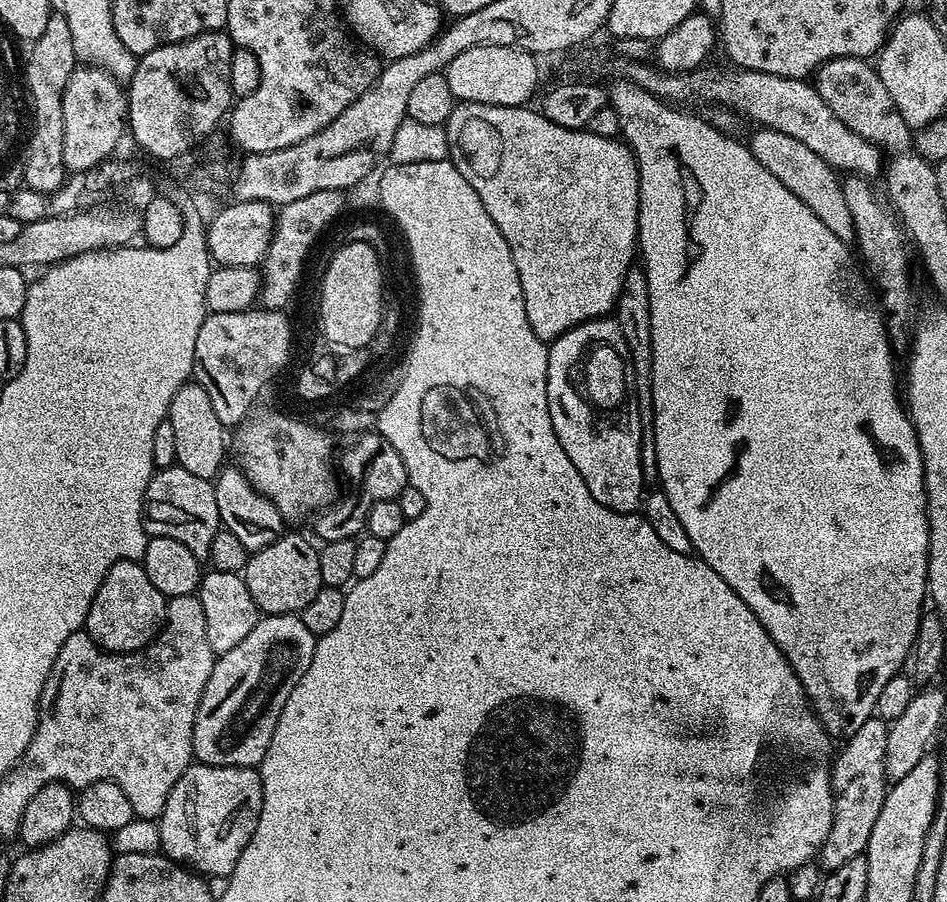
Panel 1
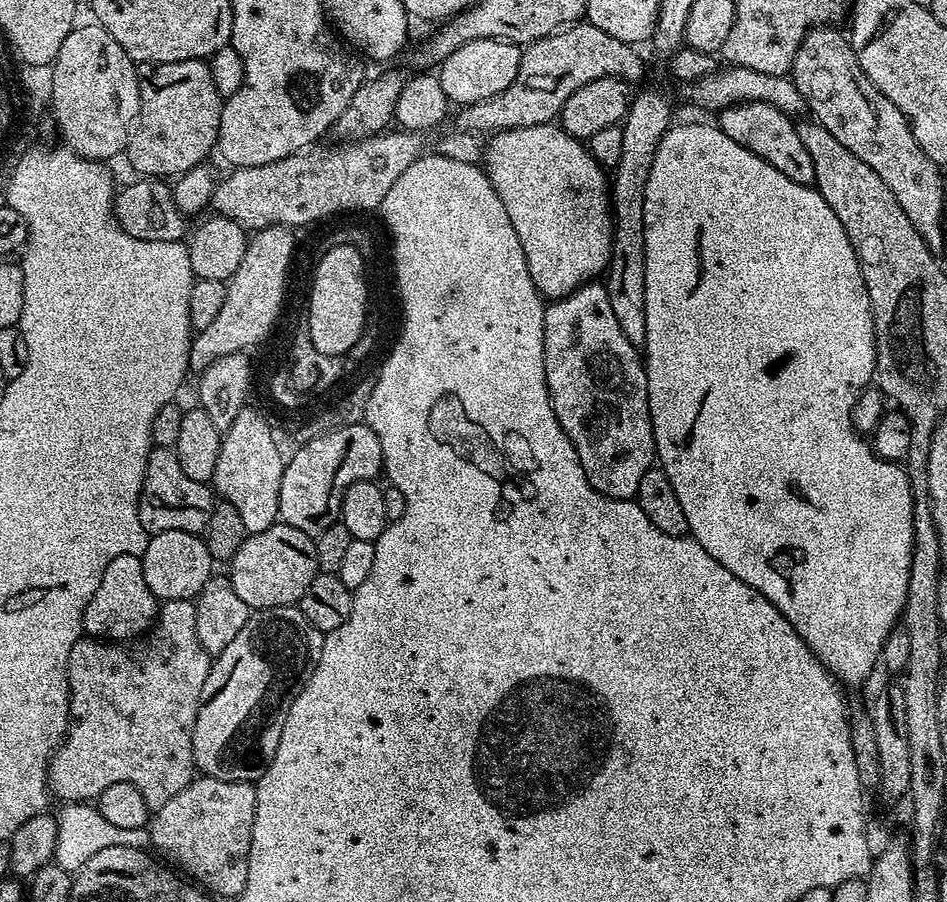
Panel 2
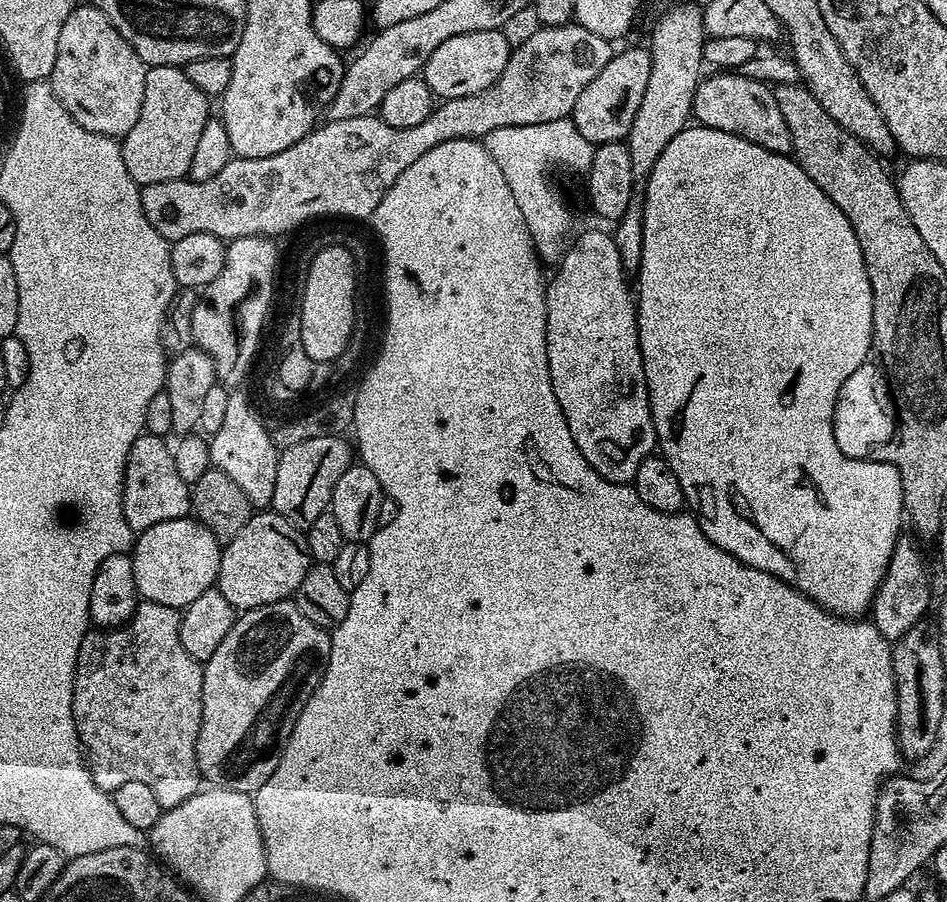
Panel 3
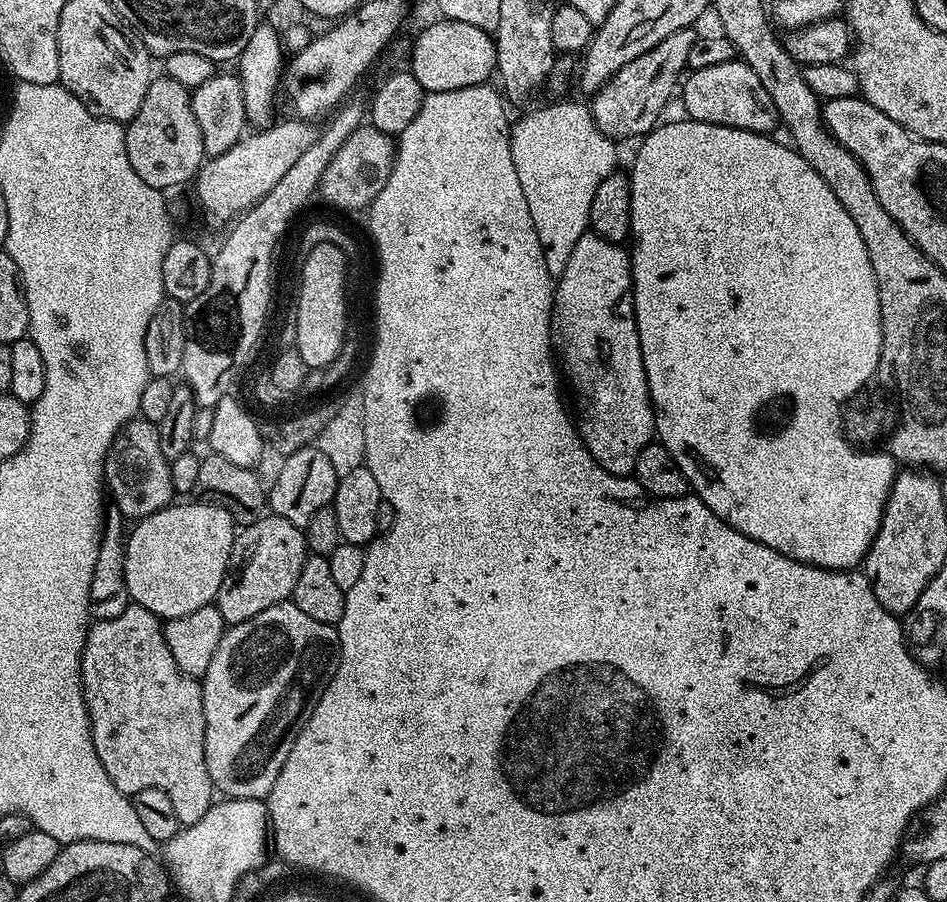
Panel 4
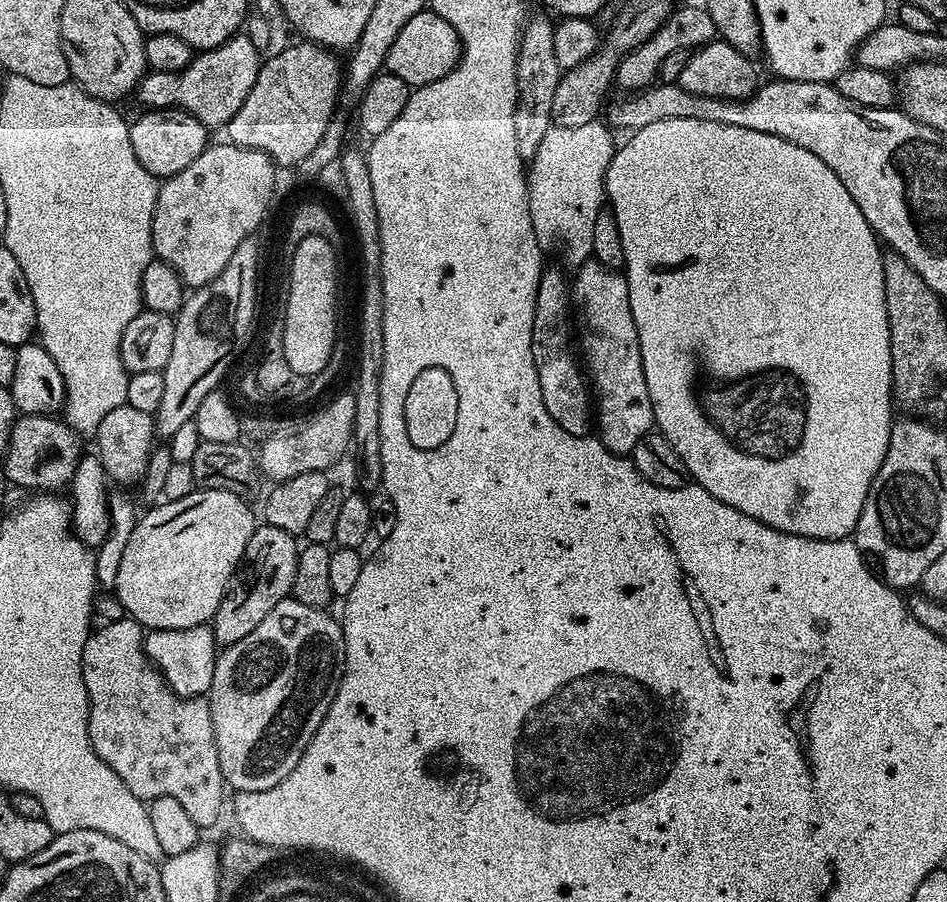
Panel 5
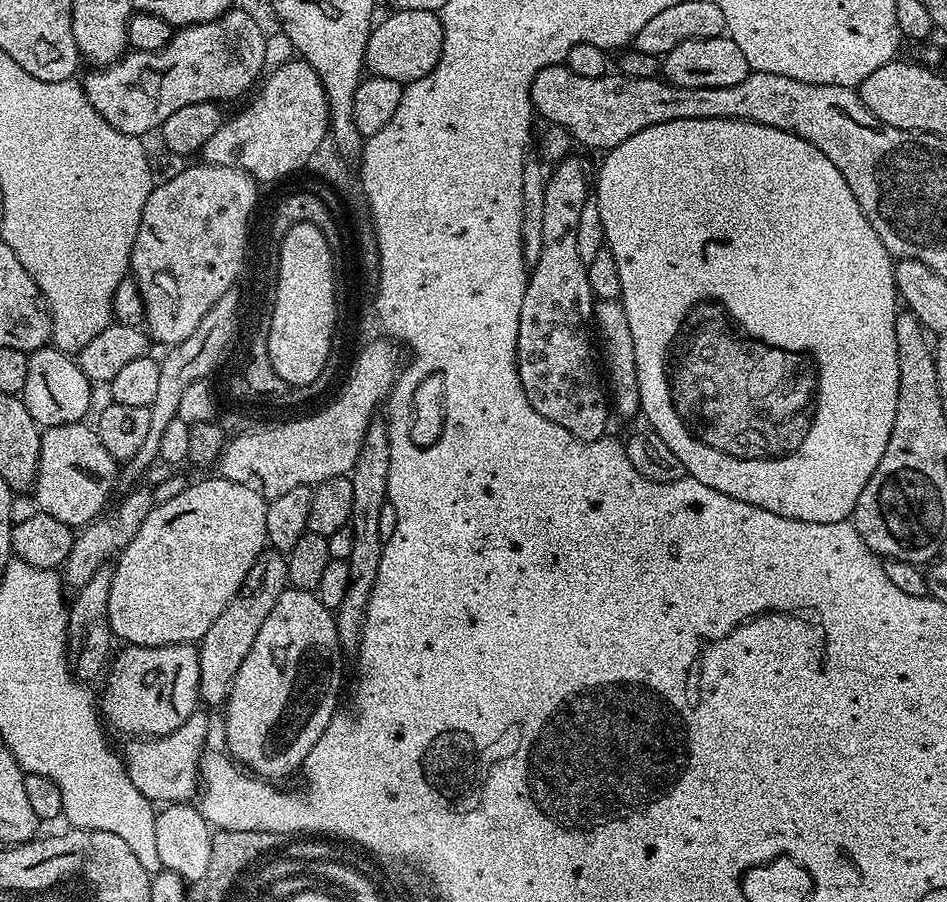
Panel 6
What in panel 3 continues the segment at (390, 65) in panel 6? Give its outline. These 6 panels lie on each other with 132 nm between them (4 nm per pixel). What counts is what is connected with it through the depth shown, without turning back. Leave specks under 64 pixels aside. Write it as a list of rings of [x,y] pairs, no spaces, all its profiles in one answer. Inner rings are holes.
[[[501,29],[482,30],[458,34],[458,38],[449,38],[442,42],[434,54],[426,62],[422,79],[430,86],[433,97],[441,101],[450,98],[466,98],[466,94],[478,94],[486,90],[486,86],[494,86],[498,78],[502,78],[502,70],[506,70],[506,62],[510,58],[513,45],[508,44]]]

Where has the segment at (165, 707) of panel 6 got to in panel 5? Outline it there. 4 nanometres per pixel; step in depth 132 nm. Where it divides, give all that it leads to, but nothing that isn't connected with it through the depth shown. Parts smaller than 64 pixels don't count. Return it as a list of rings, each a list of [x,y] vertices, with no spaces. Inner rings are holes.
[[[208,624],[186,626],[182,630],[154,628],[144,633],[144,649],[153,666],[163,674],[164,681],[179,696],[207,697],[214,682],[214,666],[218,645]]]

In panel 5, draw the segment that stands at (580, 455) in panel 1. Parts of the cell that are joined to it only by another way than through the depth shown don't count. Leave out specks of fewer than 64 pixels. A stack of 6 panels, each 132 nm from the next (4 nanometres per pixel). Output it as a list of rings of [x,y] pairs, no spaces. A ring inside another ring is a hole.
[[[595,262],[581,263],[578,268],[576,280],[574,276],[571,281],[570,292],[575,300],[578,344],[580,340],[578,352],[594,385],[598,439],[611,452],[628,456],[634,446],[638,446],[638,442],[654,428],[650,390],[646,390],[646,374],[642,370],[638,330],[634,326],[634,314],[630,314],[628,278],[623,271]]]

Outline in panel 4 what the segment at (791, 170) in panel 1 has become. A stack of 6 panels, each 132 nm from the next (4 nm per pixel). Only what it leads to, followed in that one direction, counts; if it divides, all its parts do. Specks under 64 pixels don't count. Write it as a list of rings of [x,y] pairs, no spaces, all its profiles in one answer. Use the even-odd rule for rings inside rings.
[[[739,58],[689,71],[682,80],[682,96],[683,92],[684,108],[688,111],[685,113],[690,120],[765,134],[775,133],[780,124],[778,110],[774,110],[774,102],[770,94],[766,94],[758,74],[754,74],[754,70]]]

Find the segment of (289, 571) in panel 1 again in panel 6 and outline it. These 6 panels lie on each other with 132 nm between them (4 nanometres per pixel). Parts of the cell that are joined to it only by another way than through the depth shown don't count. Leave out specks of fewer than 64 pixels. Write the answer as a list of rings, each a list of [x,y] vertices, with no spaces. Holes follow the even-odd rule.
[[[265,550],[258,554],[254,566],[250,566],[250,574],[242,582],[242,586],[234,594],[232,601],[214,618],[214,626],[206,630],[206,634],[198,641],[200,649],[200,698],[210,707],[219,709],[227,704],[228,695],[234,682],[234,674],[238,674],[238,666],[242,666],[242,658],[250,654],[250,646],[254,646],[254,638],[258,638],[258,630],[262,630],[262,622],[266,622],[266,614],[274,610],[274,602],[284,589],[289,587],[288,562],[285,553]]]

